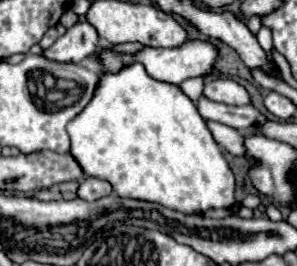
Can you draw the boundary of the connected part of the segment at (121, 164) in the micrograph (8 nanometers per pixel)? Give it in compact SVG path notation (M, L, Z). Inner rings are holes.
M140 63L114 75L102 73L94 99L68 123L68 135L72 141L70 153L82 167L84 175L108 181L112 193L118 197L158 203L184 215L202 215L208 209L236 203L236 177L208 131L206 121L196 113L196 105L176 85L152 79Z

